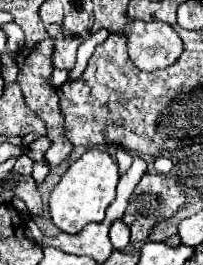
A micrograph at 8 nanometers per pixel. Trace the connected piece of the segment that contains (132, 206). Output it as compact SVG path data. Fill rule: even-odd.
M145 174L139 184L137 190L133 192L133 196L129 198L129 206L123 214L123 222L129 226L131 230L131 242L145 242L149 238L149 234L153 232L153 226L161 220L171 218L179 208L183 208L187 204L187 194L183 192L183 188L169 176L151 176Z

